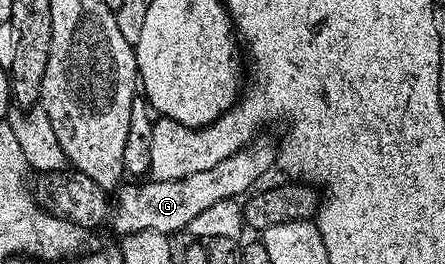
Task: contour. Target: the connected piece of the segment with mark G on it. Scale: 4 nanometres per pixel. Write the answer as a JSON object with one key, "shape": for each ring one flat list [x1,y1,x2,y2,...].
{"shape":[[250,142,248,147,243,147,231,157,219,161,219,165,211,165,211,169,191,173,182,179,153,179,142,187,137,181,129,181,133,182,129,184,126,182,116,192,117,216,113,219,113,227,118,231,118,236,146,233,172,236,173,231,184,232,189,223,210,205,228,199,236,200,252,192,260,184,257,182,275,167,274,144,257,142]]}

